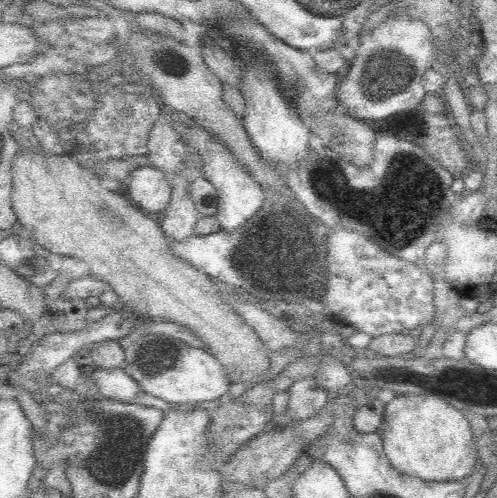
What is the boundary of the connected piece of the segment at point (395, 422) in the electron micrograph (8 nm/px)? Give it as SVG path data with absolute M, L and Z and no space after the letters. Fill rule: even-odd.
M402 394L388 404L374 398L356 410L354 428L358 434L382 434L384 452L392 468L426 482L462 482L472 476L480 460L466 412L456 410L434 394Z

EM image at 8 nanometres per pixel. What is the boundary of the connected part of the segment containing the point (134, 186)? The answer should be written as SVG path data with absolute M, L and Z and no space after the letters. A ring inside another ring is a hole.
M146 162L130 174L128 184L124 184L126 196L134 208L140 212L160 212L166 210L172 198L172 190L158 172L158 168L148 166Z

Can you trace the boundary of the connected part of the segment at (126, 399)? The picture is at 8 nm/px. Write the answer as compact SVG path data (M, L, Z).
M96 368L94 372L88 372L88 378L96 384L100 398L108 398L122 404L134 404L134 400L142 394L138 382L130 374L126 374L124 368Z

